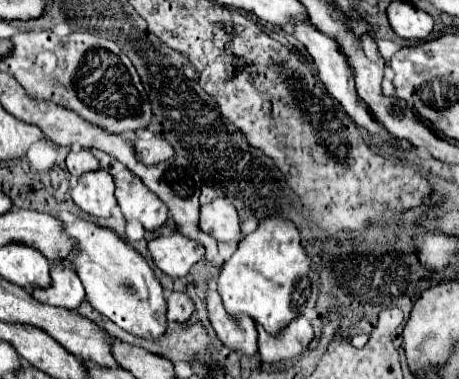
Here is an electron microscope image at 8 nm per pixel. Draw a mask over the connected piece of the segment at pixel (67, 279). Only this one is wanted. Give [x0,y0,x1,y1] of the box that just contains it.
[32,263,84,309]

